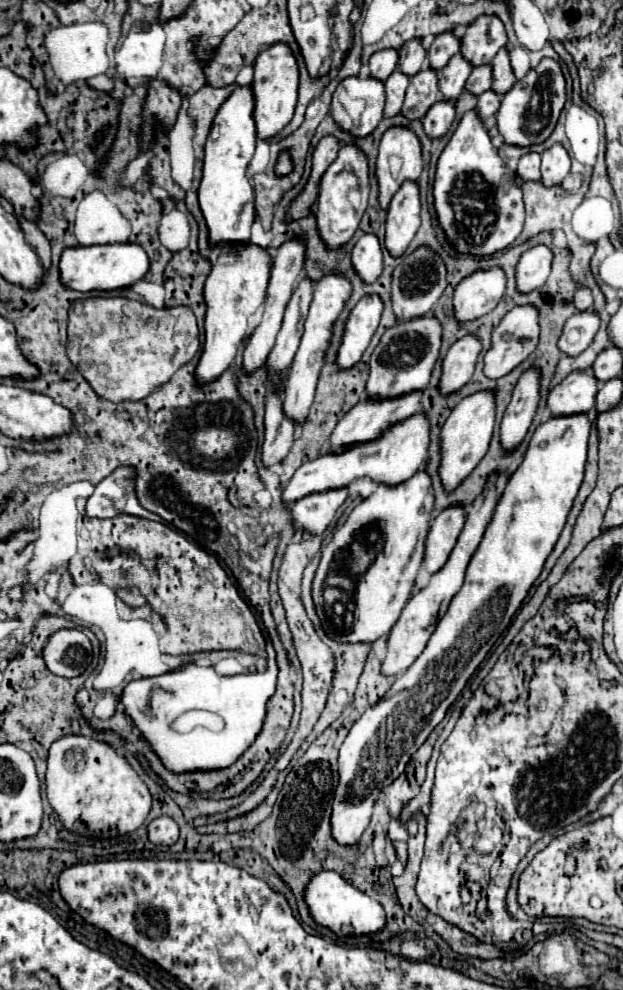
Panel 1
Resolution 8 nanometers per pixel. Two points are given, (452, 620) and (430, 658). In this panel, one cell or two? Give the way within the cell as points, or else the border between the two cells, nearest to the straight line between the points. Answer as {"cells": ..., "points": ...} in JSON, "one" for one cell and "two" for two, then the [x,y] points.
{"cells":"one","points":[[441,639]]}

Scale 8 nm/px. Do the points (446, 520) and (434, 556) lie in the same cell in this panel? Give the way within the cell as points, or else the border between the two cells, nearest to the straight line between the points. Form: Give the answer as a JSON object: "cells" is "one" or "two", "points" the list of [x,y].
{"cells":"one","points":[[439,537]]}

